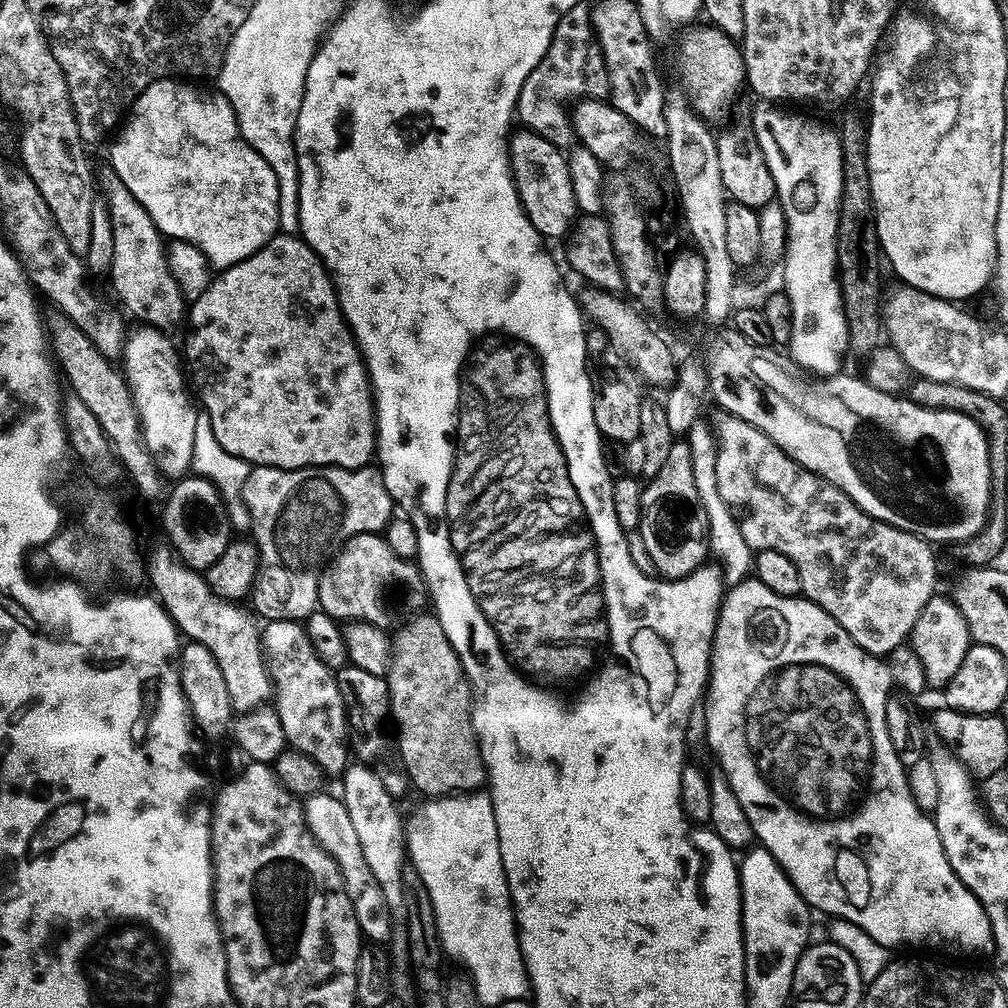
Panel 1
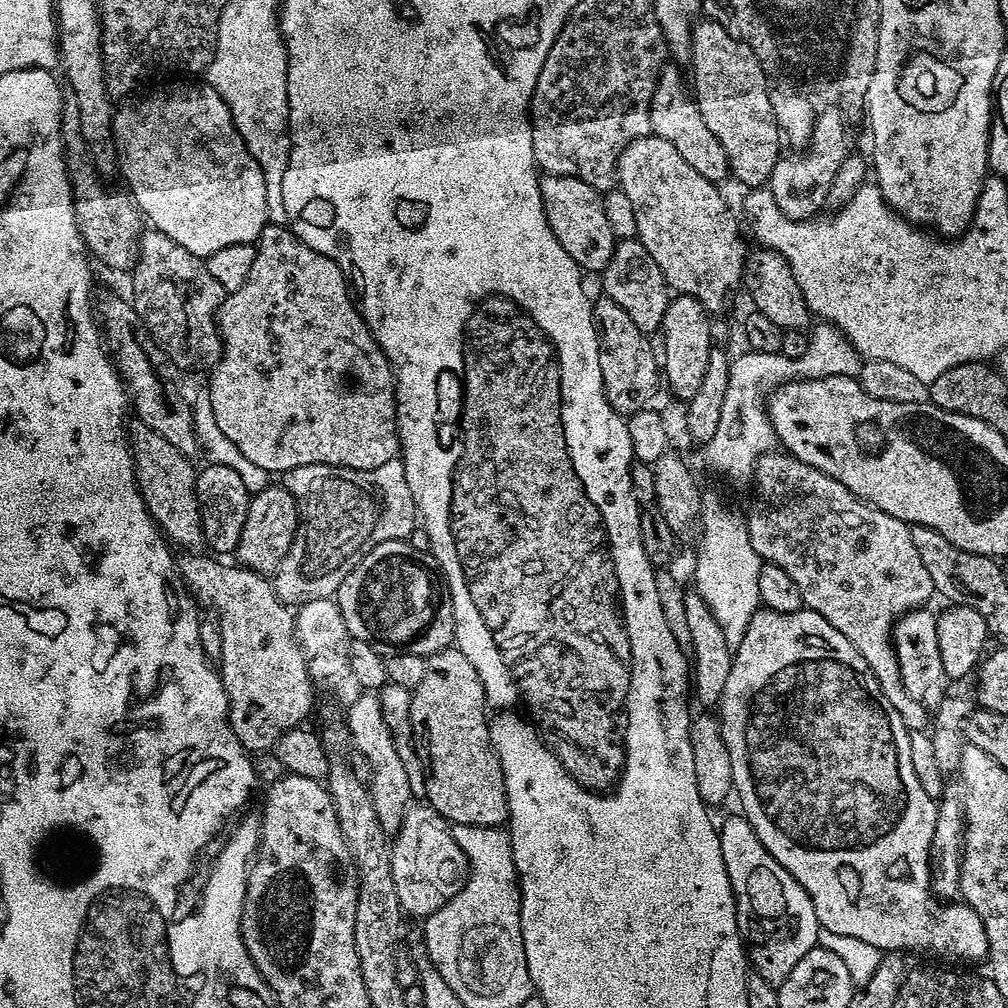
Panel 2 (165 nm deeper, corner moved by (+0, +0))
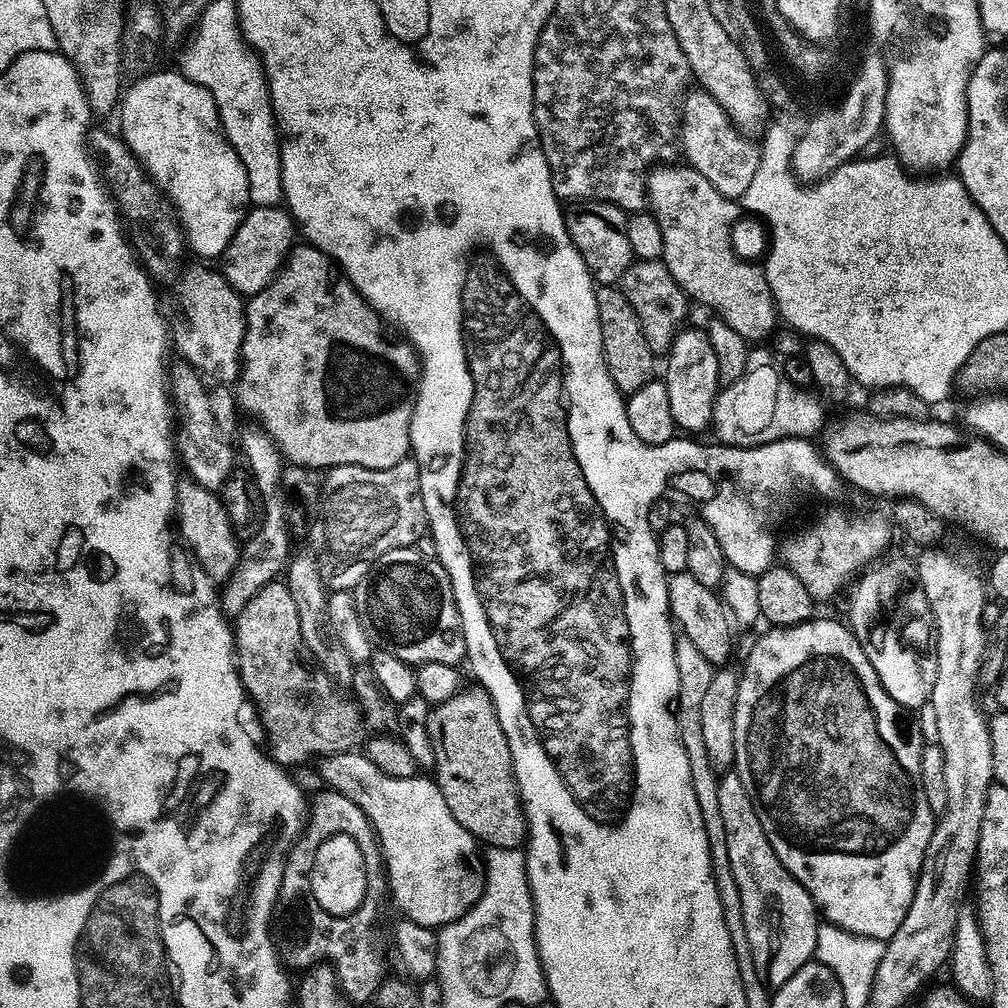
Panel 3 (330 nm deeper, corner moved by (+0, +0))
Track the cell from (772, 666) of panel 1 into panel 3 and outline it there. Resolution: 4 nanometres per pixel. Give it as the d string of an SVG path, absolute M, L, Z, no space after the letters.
M813 618L805 624L795 624L789 628L772 626L767 630L769 632L762 633L753 642L748 652L748 661L744 664L744 672L742 668L739 673L738 702L730 713L730 730L734 734L736 755L734 770L738 778L742 778L746 794L750 794L750 802L754 802L754 814L758 814L758 822L762 822L762 830L766 830L766 838L774 854L784 869L811 894L823 919L859 936L886 942L894 930L902 926L902 918L906 918L906 910L914 898L916 877L920 874L924 851L934 827L930 802L926 802L926 794L922 791L922 750L926 737L923 730L912 721L913 713L894 702L890 694L886 694L874 666L870 666L862 646L856 641L856 635L847 623Z

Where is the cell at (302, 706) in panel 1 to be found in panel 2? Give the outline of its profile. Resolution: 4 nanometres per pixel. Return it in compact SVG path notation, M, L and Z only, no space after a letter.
M318 598L314 602L306 602L295 609L296 642L300 652L308 664L308 674L317 689L325 688L329 697L340 702L357 700L361 694L358 678L354 678L354 670L350 670L348 658L349 634L342 612L335 599Z

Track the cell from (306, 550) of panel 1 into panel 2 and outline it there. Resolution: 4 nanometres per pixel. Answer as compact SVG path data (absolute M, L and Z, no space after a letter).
M397 458L374 470L361 472L353 468L332 468L329 464L298 466L283 473L282 483L295 498L298 509L292 549L286 550L286 558L282 558L274 574L274 587L283 604L299 606L318 598L335 597L342 578L346 578L346 574L350 574L350 570L354 570L374 546L387 540L407 541L417 531L416 500L406 482L403 459Z

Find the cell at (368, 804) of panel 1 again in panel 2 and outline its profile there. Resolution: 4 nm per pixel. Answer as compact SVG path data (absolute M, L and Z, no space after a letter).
M368 690L361 691L360 697L351 701L346 711L352 735L352 748L360 751L364 755L365 762L368 763L366 787L374 804L378 826L385 834L395 834L403 825L404 814L410 806L413 794L410 790L410 782L406 782L406 770L402 767L402 760L398 758L398 750L394 750L394 740L390 730L382 718L380 697Z

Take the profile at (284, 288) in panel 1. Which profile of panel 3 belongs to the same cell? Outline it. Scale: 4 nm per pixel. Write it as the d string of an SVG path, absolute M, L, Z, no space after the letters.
M304 242L293 247L288 253L284 267L261 290L257 296L247 301L244 309L244 342L240 351L242 369L235 385L235 399L241 409L257 416L259 427L268 432L272 440L280 447L280 454L288 464L300 464L304 468L327 470L343 464L362 466L370 470L386 470L398 466L398 462L409 459L412 443L410 442L410 422L416 405L416 395L420 392L420 374L422 361L411 341L399 331L393 330L380 313L364 301L364 295L348 281L335 262L322 250L313 248Z

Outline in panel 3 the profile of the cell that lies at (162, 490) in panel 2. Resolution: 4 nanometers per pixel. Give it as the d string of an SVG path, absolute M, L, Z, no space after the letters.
M184 478L176 486L176 528L193 559L213 583L223 584L240 564L242 544L226 514L223 499L215 492L198 486L191 478Z

